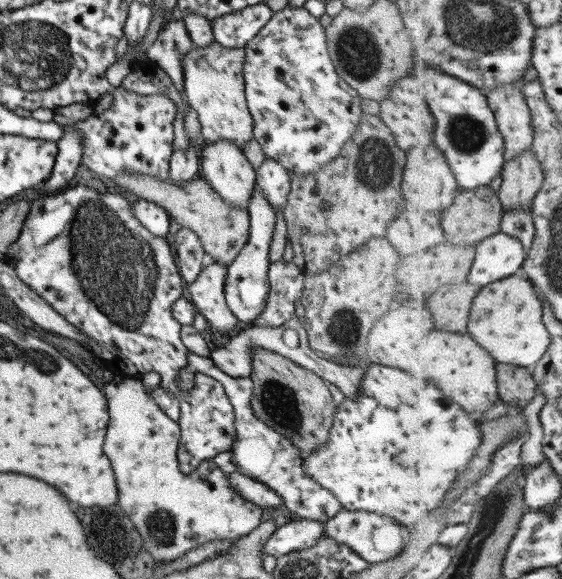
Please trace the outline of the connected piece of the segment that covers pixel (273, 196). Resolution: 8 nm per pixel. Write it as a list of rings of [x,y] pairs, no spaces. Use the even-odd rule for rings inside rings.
[[[266,158],[261,166],[254,171],[257,187],[261,189],[263,197],[269,201],[274,213],[279,213],[285,207],[285,197],[289,193],[290,175],[278,162]]]

